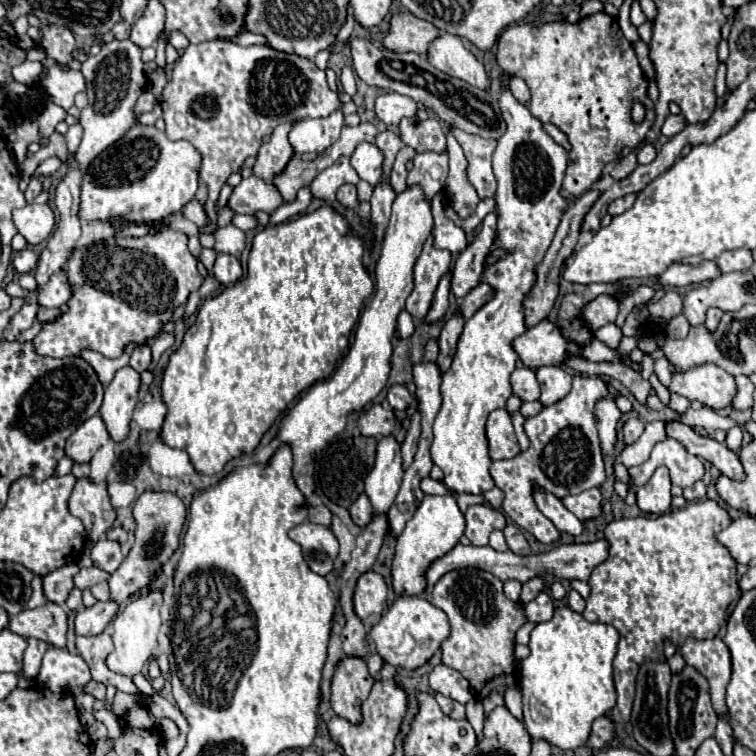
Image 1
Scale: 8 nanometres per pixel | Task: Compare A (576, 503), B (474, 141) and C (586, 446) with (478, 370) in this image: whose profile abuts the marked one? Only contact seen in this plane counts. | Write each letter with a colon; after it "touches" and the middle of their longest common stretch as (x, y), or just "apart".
A: apart
B: touches (493, 170)
C: touches (491, 474)

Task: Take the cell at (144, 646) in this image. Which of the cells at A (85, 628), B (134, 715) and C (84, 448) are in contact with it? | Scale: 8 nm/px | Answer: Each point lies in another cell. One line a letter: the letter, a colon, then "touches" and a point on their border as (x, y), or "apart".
A: touches (114, 617)
B: apart
C: apart

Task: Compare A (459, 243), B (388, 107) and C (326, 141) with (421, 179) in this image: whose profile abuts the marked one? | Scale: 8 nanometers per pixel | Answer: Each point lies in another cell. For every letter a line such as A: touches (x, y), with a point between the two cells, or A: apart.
A: touches (436, 195)
B: apart
C: apart

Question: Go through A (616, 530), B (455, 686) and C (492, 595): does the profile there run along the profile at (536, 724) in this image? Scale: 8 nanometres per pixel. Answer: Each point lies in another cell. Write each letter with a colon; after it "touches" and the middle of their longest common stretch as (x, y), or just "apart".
A: touches (614, 655)
B: apart
C: touches (519, 675)

